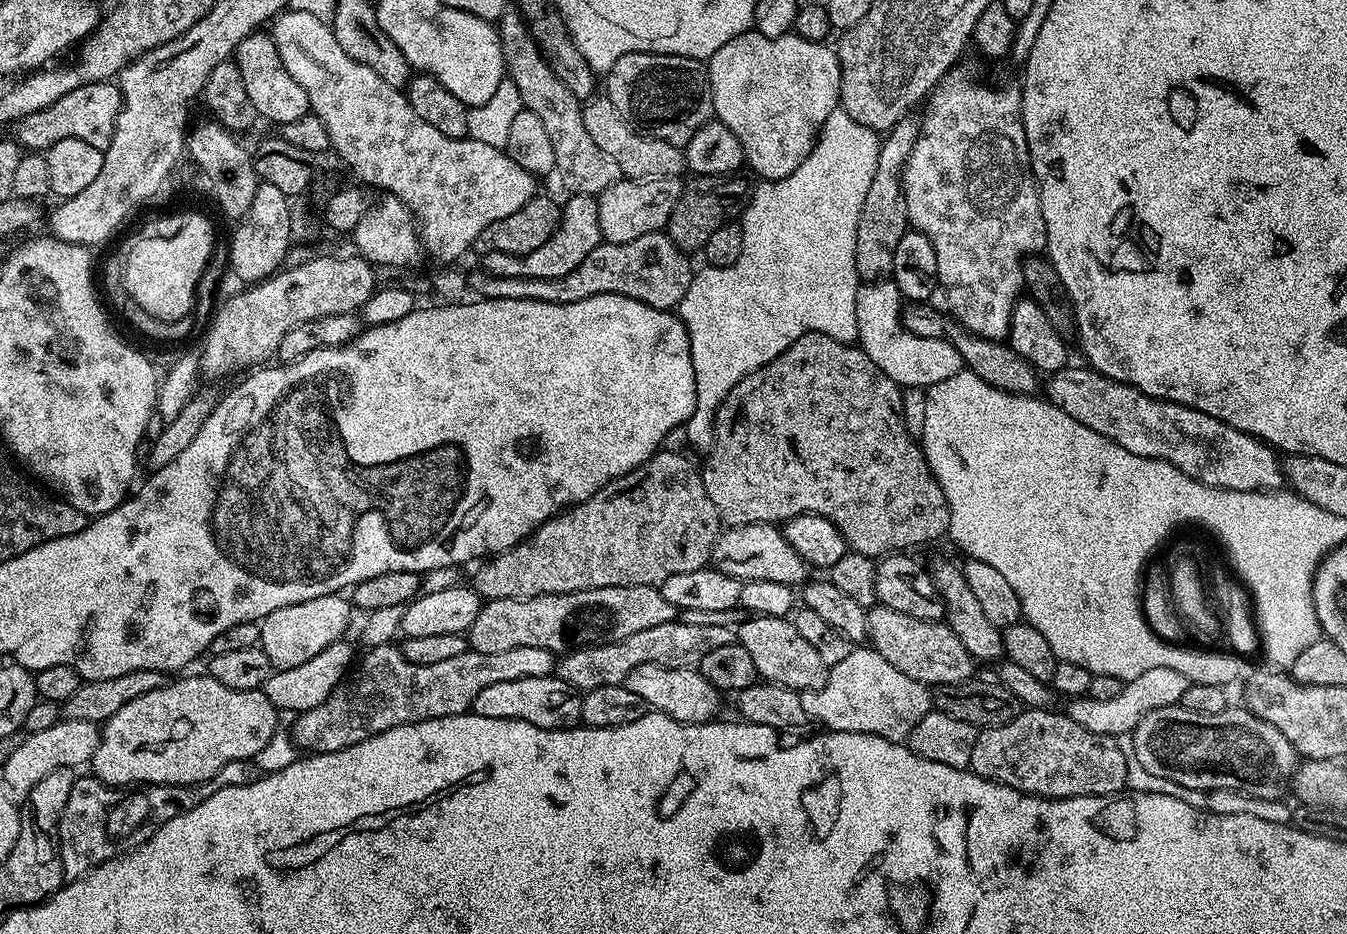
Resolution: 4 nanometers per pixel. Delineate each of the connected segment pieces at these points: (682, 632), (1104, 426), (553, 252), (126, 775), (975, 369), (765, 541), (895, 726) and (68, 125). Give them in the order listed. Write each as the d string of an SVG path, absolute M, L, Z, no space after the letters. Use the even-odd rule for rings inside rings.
M677 618L662 622L662 626L650 626L650 630L638 630L638 634L630 634L630 638L622 642L569 650L559 657L554 675L572 688L586 693L598 686L623 684L626 674L630 674L634 666L657 664L663 668L696 668L710 650L734 643L737 643L735 627L694 625Z
M1087 366L1063 368L1051 373L1047 380L1049 404L1070 414L1074 422L1090 426L1094 434L1110 438L1110 442L1122 446L1122 450L1130 450L1130 454L1168 460L1170 466L1178 466L1182 474L1215 488L1270 492L1285 487L1281 461L1269 445L1234 430L1218 418L1210 418L1210 414L1202 414L1202 410L1147 396L1142 390L1106 378Z
M575 194L563 201L560 225L554 230L554 234L538 250L534 250L525 256L514 254L502 254L501 252L483 253L483 271L489 272L491 276L502 278L562 278L562 274L570 274L590 250L594 250L602 242L600 227L598 226L598 202L595 196L578 196Z
M188 676L185 680L165 683L163 688L150 690L150 694L142 694L142 698L134 698L134 702L126 702L114 718L105 720L100 733L100 745L90 761L91 775L109 786L116 784L197 784L208 780L226 762L250 760L256 757L270 742L270 738L278 730L276 724L278 710L266 698L263 690L230 690L230 686L222 686L214 677Z
M908 302L903 305L900 313L900 321L910 334L918 338L946 339L958 350L958 354L964 359L964 368L969 372L978 374L982 382L994 386L1003 392L1013 392L1016 396L1031 396L1037 390L1036 379L1038 373L1030 362L1023 360L1007 343L998 340L987 340L968 332L964 327L953 320L951 315L944 315L934 310L927 302Z
M741 522L727 530L721 531L716 545L712 548L711 563L722 574L730 574L739 580L765 580L766 582L782 582L793 586L805 583L806 565L804 559L786 542L783 531L775 524Z
M871 646L853 647L842 662L838 662L828 670L826 686L822 690L806 690L800 693L802 710L806 710L809 721L817 720L821 729L830 732L853 732L854 734L874 734L878 738L895 740L897 742L907 741L910 730L926 718L928 712L933 711L934 696L929 685L919 684L914 678L906 678L902 670L890 666L882 654L878 654Z
M115 83L83 84L78 86L78 90L70 90L70 94L62 94L62 98L46 106L46 110L26 114L15 121L14 136L28 150L47 150L54 146L54 142L62 142L62 138L78 138L82 142L90 142L90 146L100 148L102 142L112 138L121 103L120 89Z

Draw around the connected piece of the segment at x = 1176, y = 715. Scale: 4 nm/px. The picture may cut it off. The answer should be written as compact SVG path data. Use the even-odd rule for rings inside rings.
M1179 706L1150 710L1150 714L1142 717L1130 733L1131 740L1131 755L1142 762L1150 774L1170 778L1170 782L1178 782L1178 786L1190 786L1205 793L1234 790L1254 798L1278 800L1289 791L1292 774L1298 767L1294 746L1290 746L1290 742L1286 742L1286 738L1282 738L1282 734L1270 726L1270 722L1258 718L1243 706L1229 706L1218 714L1194 714Z

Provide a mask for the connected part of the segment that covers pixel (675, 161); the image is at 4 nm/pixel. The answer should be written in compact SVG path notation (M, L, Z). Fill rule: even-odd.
M607 95L593 96L583 105L583 109L582 122L590 134L590 139L596 143L598 150L602 150L602 154L618 162L621 177L629 180L674 180L685 175L683 151L677 145L654 140L643 131L637 130L621 116Z

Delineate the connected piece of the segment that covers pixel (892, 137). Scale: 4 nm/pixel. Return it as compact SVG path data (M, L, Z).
M905 118L889 128L883 137L878 154L878 166L874 170L874 182L870 182L870 191L866 193L866 202L862 202L862 214L858 218L858 242L856 243L856 269L861 281L871 282L891 277L894 266L894 249L897 248L902 234L909 231L906 214L904 190L900 187L900 174L904 164L914 150L916 133L915 123Z

